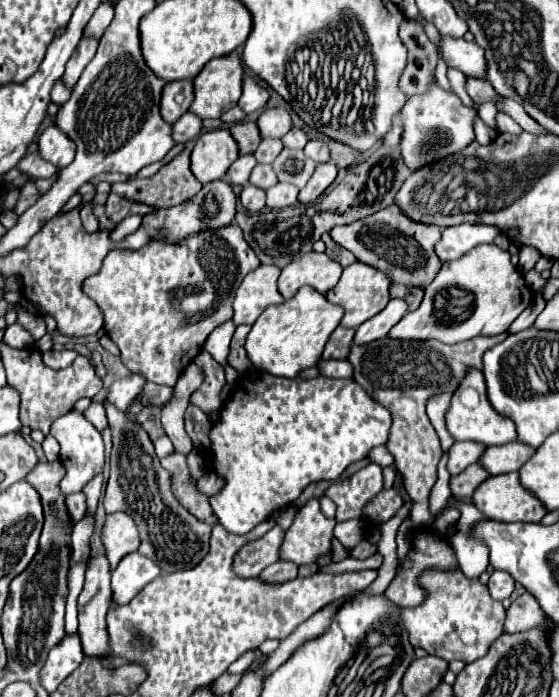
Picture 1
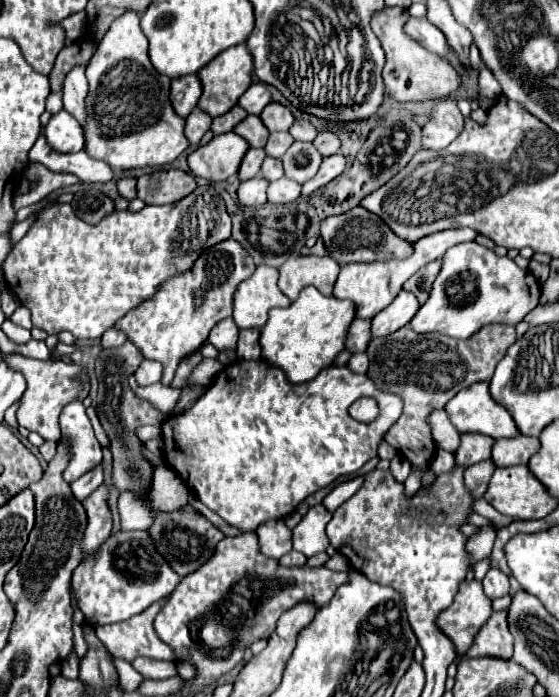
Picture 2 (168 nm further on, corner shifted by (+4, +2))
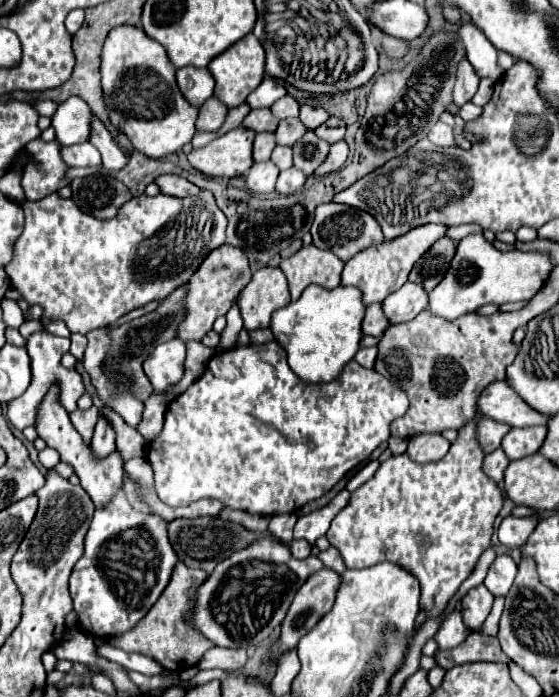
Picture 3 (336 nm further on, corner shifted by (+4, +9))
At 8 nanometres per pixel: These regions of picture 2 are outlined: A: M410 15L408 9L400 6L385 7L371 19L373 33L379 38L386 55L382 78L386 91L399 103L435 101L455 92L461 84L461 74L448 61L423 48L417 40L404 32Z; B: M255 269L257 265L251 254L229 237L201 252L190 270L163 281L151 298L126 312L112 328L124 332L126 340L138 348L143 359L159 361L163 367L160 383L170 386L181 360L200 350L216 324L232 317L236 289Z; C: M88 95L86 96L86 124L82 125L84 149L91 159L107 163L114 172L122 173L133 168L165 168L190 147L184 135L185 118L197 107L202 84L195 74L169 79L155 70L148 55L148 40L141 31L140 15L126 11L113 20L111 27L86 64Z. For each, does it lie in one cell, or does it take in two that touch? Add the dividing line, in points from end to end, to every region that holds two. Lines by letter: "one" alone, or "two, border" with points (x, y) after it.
A: one
B: one
C: two, border (171, 79), (168, 100), (172, 105), (172, 109), (184, 119)

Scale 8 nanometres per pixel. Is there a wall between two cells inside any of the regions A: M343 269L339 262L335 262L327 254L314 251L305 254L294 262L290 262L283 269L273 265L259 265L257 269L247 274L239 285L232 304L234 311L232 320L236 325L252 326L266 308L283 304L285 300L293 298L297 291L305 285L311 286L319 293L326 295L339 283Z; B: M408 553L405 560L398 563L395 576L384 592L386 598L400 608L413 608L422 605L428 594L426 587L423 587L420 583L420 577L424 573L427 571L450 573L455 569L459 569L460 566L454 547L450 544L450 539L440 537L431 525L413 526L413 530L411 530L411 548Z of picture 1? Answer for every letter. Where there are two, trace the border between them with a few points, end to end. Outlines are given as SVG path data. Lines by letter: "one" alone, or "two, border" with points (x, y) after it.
A: two, border (282, 269), (277, 278), (277, 289), (286, 299)
B: one

